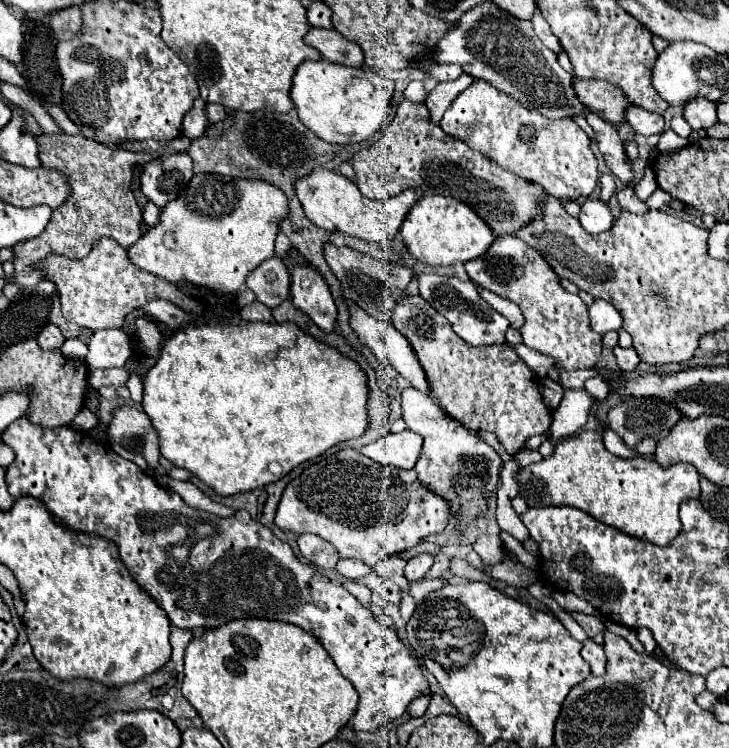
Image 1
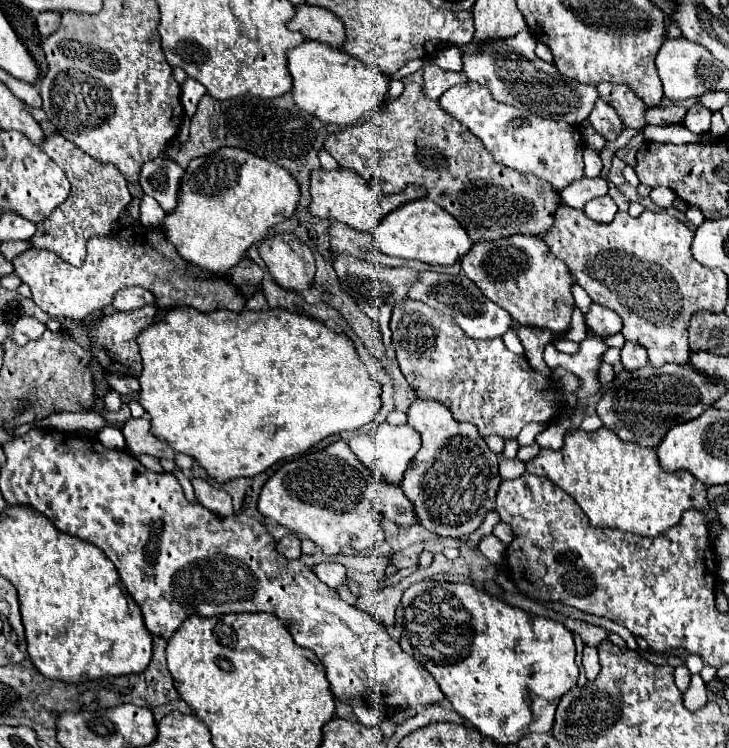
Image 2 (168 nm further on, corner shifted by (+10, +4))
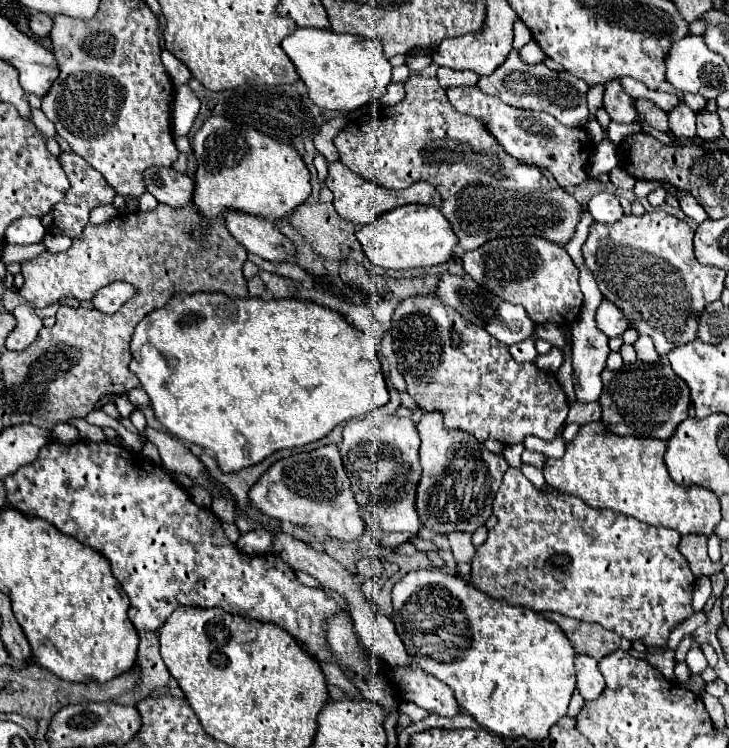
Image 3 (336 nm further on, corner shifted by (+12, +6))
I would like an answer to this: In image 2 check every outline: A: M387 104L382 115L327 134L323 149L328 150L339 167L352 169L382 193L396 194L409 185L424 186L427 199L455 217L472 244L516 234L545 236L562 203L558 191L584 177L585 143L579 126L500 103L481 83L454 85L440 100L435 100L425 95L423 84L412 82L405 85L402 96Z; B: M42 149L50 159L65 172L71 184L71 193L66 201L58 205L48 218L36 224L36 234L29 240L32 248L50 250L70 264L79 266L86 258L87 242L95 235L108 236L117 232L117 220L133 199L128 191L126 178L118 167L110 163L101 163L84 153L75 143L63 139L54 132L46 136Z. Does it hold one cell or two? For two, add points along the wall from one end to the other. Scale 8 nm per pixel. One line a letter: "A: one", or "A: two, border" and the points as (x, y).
A: two, border (439, 100), (439, 104), (461, 122), (495, 160), (522, 173), (539, 176), (557, 191)
B: one

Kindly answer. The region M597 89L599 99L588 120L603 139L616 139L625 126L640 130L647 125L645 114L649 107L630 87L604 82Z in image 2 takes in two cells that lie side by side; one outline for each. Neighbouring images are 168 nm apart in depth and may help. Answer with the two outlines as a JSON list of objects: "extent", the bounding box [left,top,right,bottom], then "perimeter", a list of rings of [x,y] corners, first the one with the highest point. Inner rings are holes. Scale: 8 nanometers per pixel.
[{"extent":[597,82,649,130],"perimeter":[[[604,82],[599,83],[597,89],[599,99],[605,100],[616,109],[624,126],[640,130],[647,125],[645,114],[649,107],[634,91],[631,91],[630,87]]]},{"extent":[588,99,625,140],"perimeter":[[[597,99],[594,110],[588,116],[588,120],[597,133],[603,135],[603,139],[613,140],[620,135],[625,128],[622,119],[616,109],[603,99]]]}]

